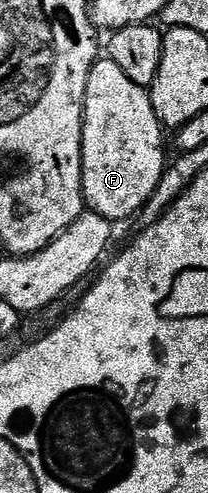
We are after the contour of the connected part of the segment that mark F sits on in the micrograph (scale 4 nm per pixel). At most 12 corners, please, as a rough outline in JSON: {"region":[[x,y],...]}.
{"region":[[113,59],[87,77],[88,210],[134,218],[167,166],[149,91]]}

